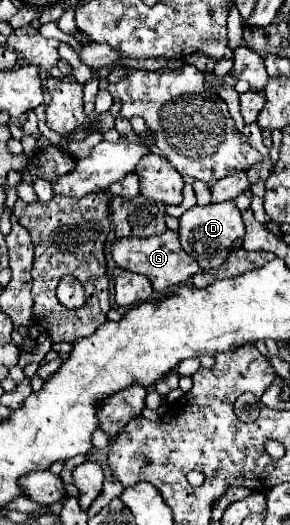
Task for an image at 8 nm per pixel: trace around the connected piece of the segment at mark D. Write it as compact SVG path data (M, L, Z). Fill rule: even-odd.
M233 201L225 203L209 203L205 207L193 207L185 215L179 217L179 239L183 249L201 265L201 269L219 269L227 259L229 251L239 243L243 243L245 225L241 219L241 211Z

